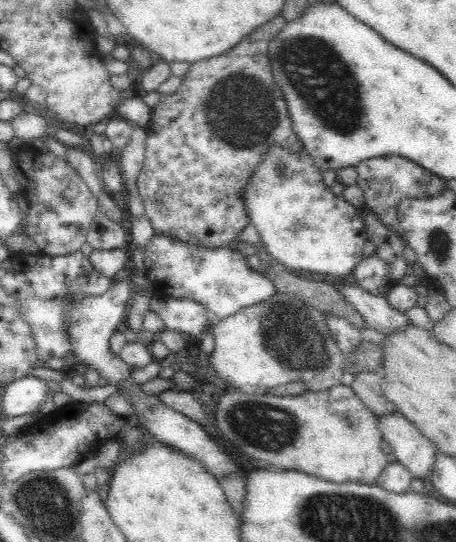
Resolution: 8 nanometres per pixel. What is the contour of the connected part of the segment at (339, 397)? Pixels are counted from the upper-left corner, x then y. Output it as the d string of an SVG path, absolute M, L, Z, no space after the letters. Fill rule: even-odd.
M342 383L327 390L320 390L317 392L305 391L301 395L284 397L274 396L267 393L262 395L262 392L251 390L240 391L240 393L226 393L226 395L222 395L222 399L220 399L220 403L218 403L218 408L216 409L216 413L214 413L214 419L216 419L216 427L218 427L218 431L222 433L225 439L230 439L234 445L240 447L242 451L245 451L248 455L252 456L260 463L263 462L264 464L267 464L266 469L273 472L278 471L278 469L288 469L308 473L308 475L319 477L324 481L332 483L358 481L358 483L364 483L364 485L374 485L377 477L381 475L384 467L388 464L388 460L386 458L387 454L382 451L383 434L382 430L379 428L379 418L372 413L372 410L368 409L367 405L364 405L360 401L360 398L354 393L351 386L347 386Z

